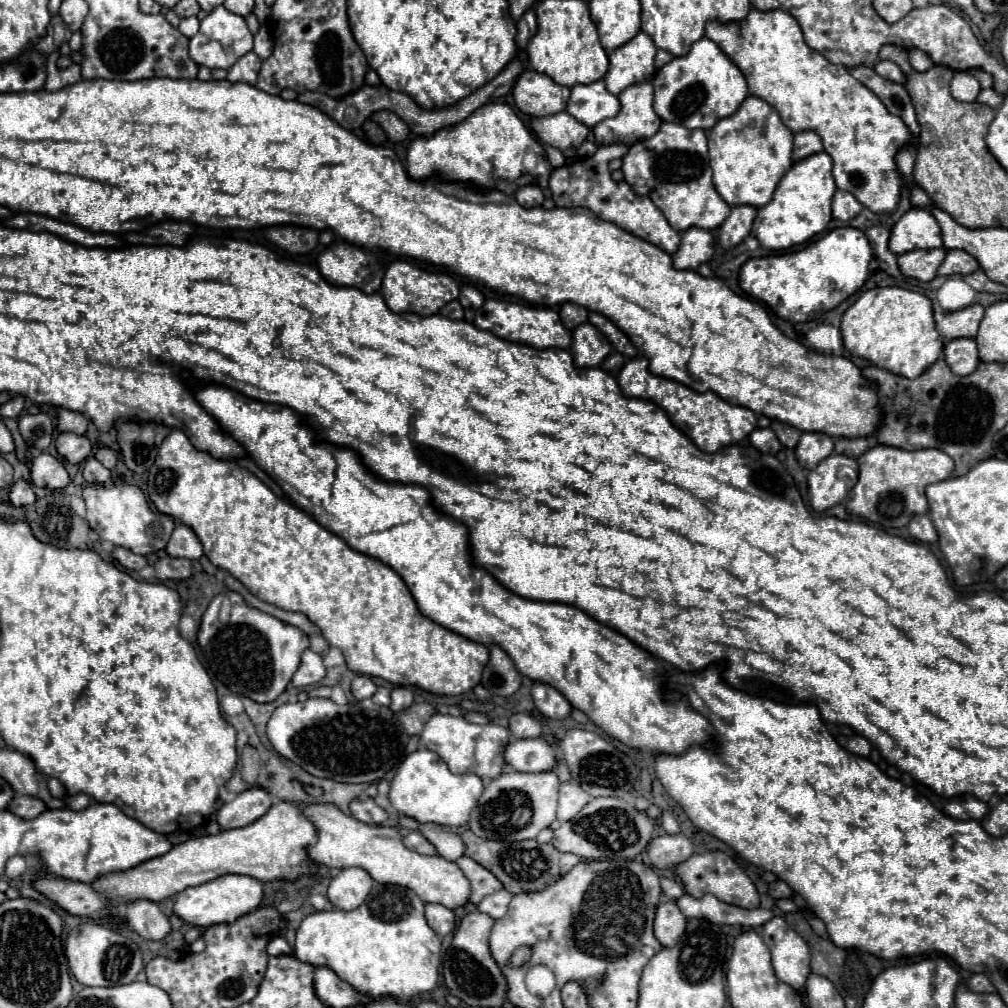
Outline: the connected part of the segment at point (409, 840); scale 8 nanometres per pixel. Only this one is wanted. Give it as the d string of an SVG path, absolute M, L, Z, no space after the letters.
M411 831L411 833L403 839L403 843L405 843L405 847L409 847L409 849L421 853L421 855L437 855L435 847L433 847L419 831Z

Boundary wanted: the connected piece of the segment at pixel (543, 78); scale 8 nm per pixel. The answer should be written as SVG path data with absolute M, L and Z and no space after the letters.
M527 69L521 73L513 89L513 99L521 113L531 117L547 117L565 111L569 87L557 85L551 77Z

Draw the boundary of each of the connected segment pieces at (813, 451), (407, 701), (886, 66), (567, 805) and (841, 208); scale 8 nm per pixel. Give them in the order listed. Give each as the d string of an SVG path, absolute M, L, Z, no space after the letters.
M801 433L795 455L801 467L817 467L827 455L833 453L833 439L823 433Z
M395 687L395 689L391 691L391 705L389 705L391 711L399 713L399 711L407 709L411 703L413 703L413 693L411 693L409 689L405 689L405 687Z
M879 61L873 69L875 69L877 75L881 75L881 77L893 81L893 83L905 83L903 71L895 63L891 63L891 61Z
M561 783L559 787L559 807L557 807L557 819L569 821L573 819L593 797L587 795L579 787L579 783Z
M837 191L833 195L833 217L835 219L849 221L855 215L859 215L861 209L863 209L863 205L849 191Z

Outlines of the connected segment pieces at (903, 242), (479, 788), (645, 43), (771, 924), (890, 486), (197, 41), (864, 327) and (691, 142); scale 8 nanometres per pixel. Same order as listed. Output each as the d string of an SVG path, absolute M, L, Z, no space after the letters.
M913 207L895 225L889 237L889 247L895 255L903 255L913 249L941 247L941 229L931 211Z
M417 749L405 757L405 761L399 765L393 781L391 781L391 791L389 791L389 801L395 807L399 815L411 817L419 823L437 823L437 825L447 825L447 827L463 827L469 819L471 807L479 801L479 795L483 793L483 783L477 775L455 775L447 769L445 761L435 755L433 751L427 749Z
M639 31L631 41L609 55L609 71L605 75L607 89L619 95L633 83L651 81L655 75L655 53L657 47L653 39Z
M773 917L763 925L763 941L769 945L777 979L805 993L805 983L811 975L811 953L807 943L787 927L783 917Z
M875 445L867 449L859 459L859 481L849 491L847 513L875 523L883 529L905 527L915 515L927 513L929 503L925 499L925 487L937 481L945 481L953 475L953 459L939 449L905 451L891 445Z
M215 7L203 21L197 31L189 39L189 55L197 65L209 67L209 69L229 69L239 57L253 51L253 35L247 29L247 23L241 15L235 15L227 11L225 7Z
M877 287L865 291L841 319L841 337L849 353L865 357L877 367L915 379L943 351L943 339L935 329L931 299L901 287Z
M663 123L653 137L631 145L621 161L625 181L633 185L637 175L645 177L647 185L635 191L649 197L663 211L669 225L679 233L687 231L689 227L715 229L731 213L731 207L723 203L711 179L713 171L709 165L707 137L703 129L687 129L679 127L677 123Z

